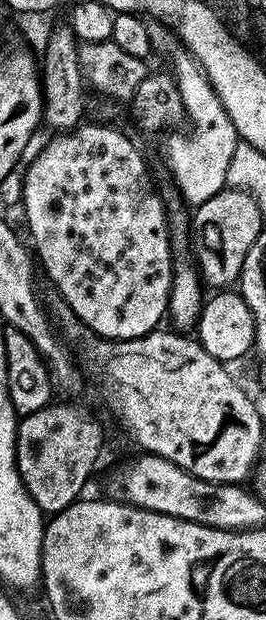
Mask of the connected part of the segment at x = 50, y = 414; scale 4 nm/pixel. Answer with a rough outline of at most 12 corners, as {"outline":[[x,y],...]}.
{"outline":[[73,404],[20,417],[17,469],[45,514],[77,503],[105,440]]}

